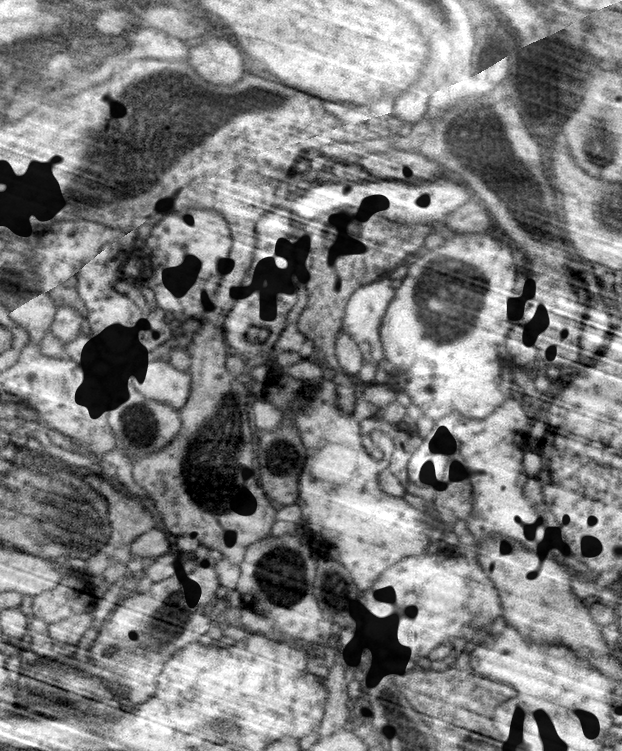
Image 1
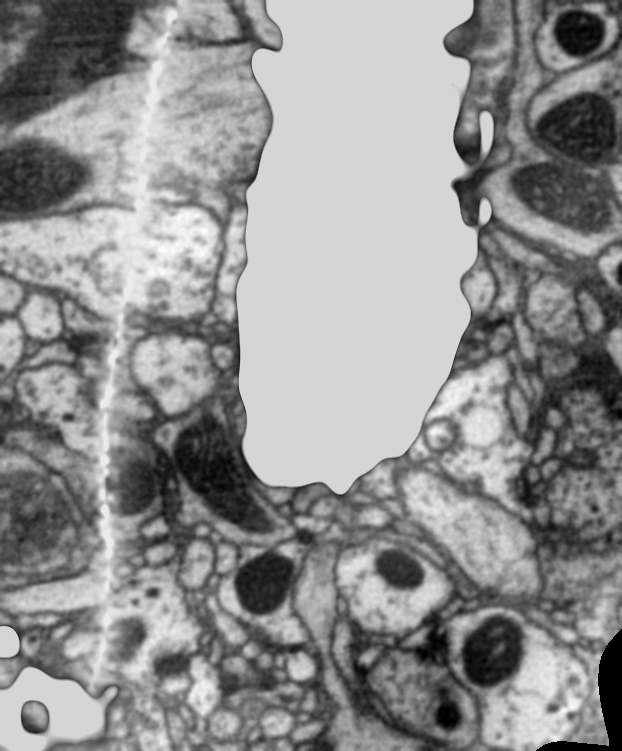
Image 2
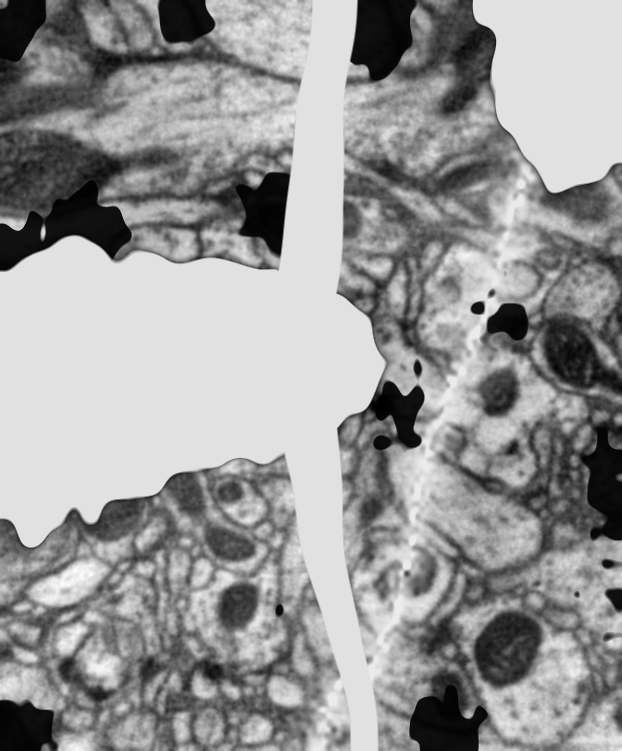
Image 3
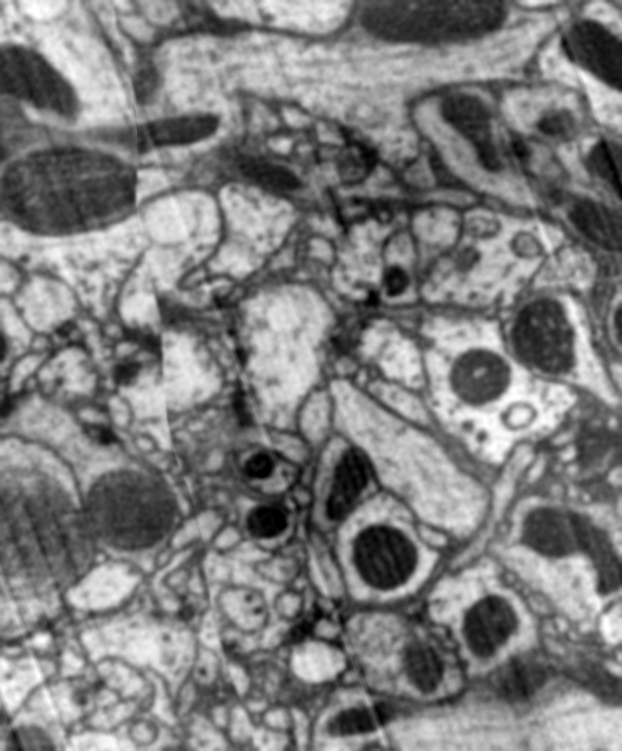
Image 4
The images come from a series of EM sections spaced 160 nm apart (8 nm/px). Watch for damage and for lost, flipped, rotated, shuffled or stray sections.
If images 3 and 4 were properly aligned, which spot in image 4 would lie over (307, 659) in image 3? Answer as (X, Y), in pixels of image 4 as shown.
(321, 629)

